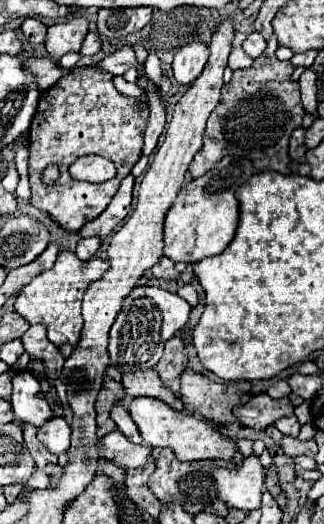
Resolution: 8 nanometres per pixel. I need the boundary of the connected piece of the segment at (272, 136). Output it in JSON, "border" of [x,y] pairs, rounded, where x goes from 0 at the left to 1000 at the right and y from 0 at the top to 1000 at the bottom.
{"border":[[[796,109],[778,128],[735,132],[716,155],[685,166],[685,189],[648,216],[630,281],[586,311],[586,334],[623,338],[691,296],[753,296],[784,307],[790,326],[846,323],[858,330],[895,330],[889,269],[895,254],[932,239],[938,204],[926,193],[920,158],[895,155],[907,124],[895,116],[858,116],[852,109]]]}

